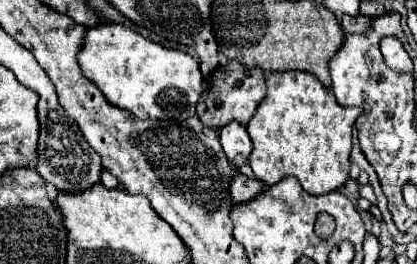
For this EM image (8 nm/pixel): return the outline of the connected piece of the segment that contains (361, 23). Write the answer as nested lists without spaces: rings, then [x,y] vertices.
[[[341,16],[339,22],[341,22],[341,28],[345,34],[353,34],[353,32],[365,32],[369,28],[369,20],[367,16]]]

